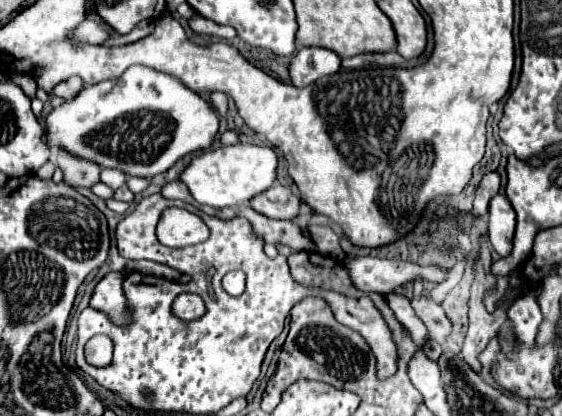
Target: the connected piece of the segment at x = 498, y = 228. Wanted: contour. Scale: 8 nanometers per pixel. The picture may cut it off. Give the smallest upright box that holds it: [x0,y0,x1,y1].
[488,195,516,257]

